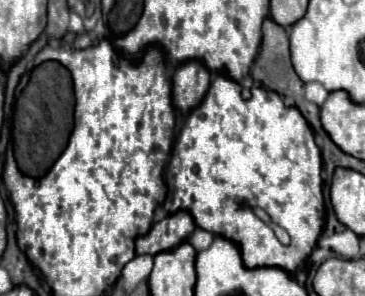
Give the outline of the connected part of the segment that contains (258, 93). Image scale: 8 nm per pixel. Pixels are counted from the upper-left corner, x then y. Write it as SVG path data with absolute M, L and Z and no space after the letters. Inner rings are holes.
M217 74L203 96L201 104L193 108L187 118L171 160L165 170L167 198L163 202L169 214L179 208L189 210L199 228L221 234L241 246L241 256L247 268L277 266L295 272L309 256L323 228L323 182L321 182L321 150L313 140L313 130L297 106L285 106L281 94L253 86L251 96L243 98L241 84L229 76ZM255 208L265 210L271 222L287 230L291 242L285 246L277 240L271 226L259 220Z

